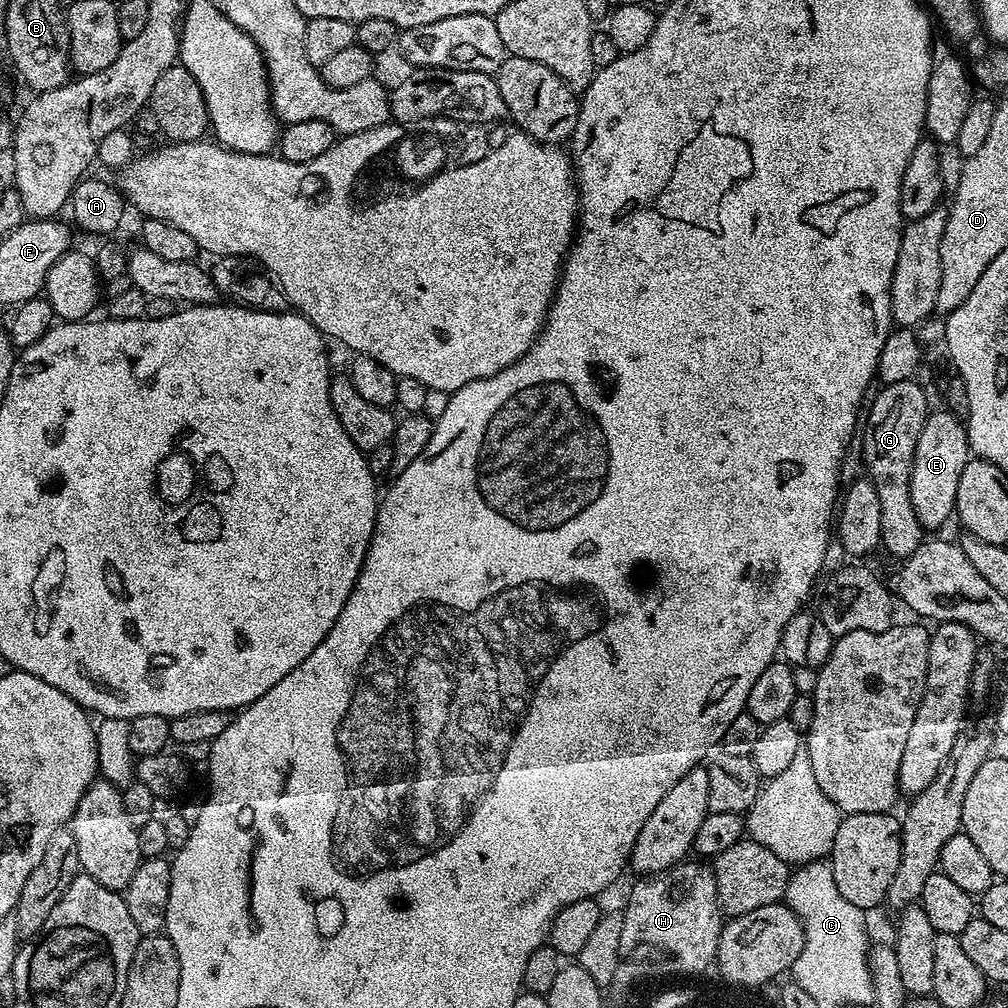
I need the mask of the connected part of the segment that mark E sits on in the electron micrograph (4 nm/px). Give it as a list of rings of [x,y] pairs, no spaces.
[[[947,410],[929,411],[922,434],[918,434],[918,446],[914,450],[914,462],[910,470],[910,502],[914,502],[914,514],[918,514],[918,522],[926,530],[940,528],[948,519],[953,519],[958,478],[962,478],[962,470],[968,465],[969,459],[965,421]]]

